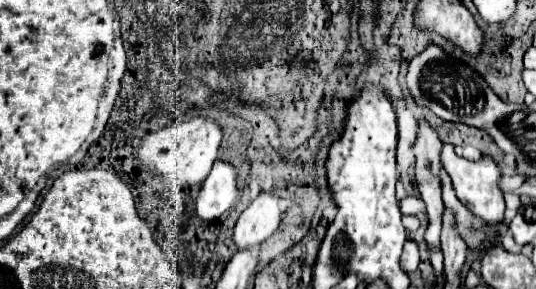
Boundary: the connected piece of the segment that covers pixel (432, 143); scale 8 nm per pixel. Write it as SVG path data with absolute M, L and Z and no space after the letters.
M420 119L418 123L418 137L414 141L414 153L416 153L416 179L420 183L420 195L428 209L428 229L426 229L426 243L428 247L440 247L440 213L442 213L442 189L440 189L440 145L438 133L430 127L426 119Z

